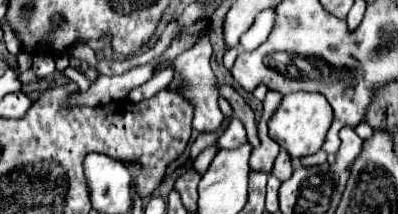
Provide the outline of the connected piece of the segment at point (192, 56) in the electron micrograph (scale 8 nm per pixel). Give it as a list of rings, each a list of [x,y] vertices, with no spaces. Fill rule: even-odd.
[[[204,27],[200,31],[200,39],[188,51],[180,53],[172,61],[174,79],[168,85],[170,91],[180,93],[194,107],[194,129],[198,133],[218,129],[222,125],[222,119],[224,119],[224,115],[218,109],[218,83],[216,83],[216,77],[214,77],[214,73],[210,69],[210,57],[212,57],[212,45],[210,45],[210,39],[208,39],[208,29]]]

